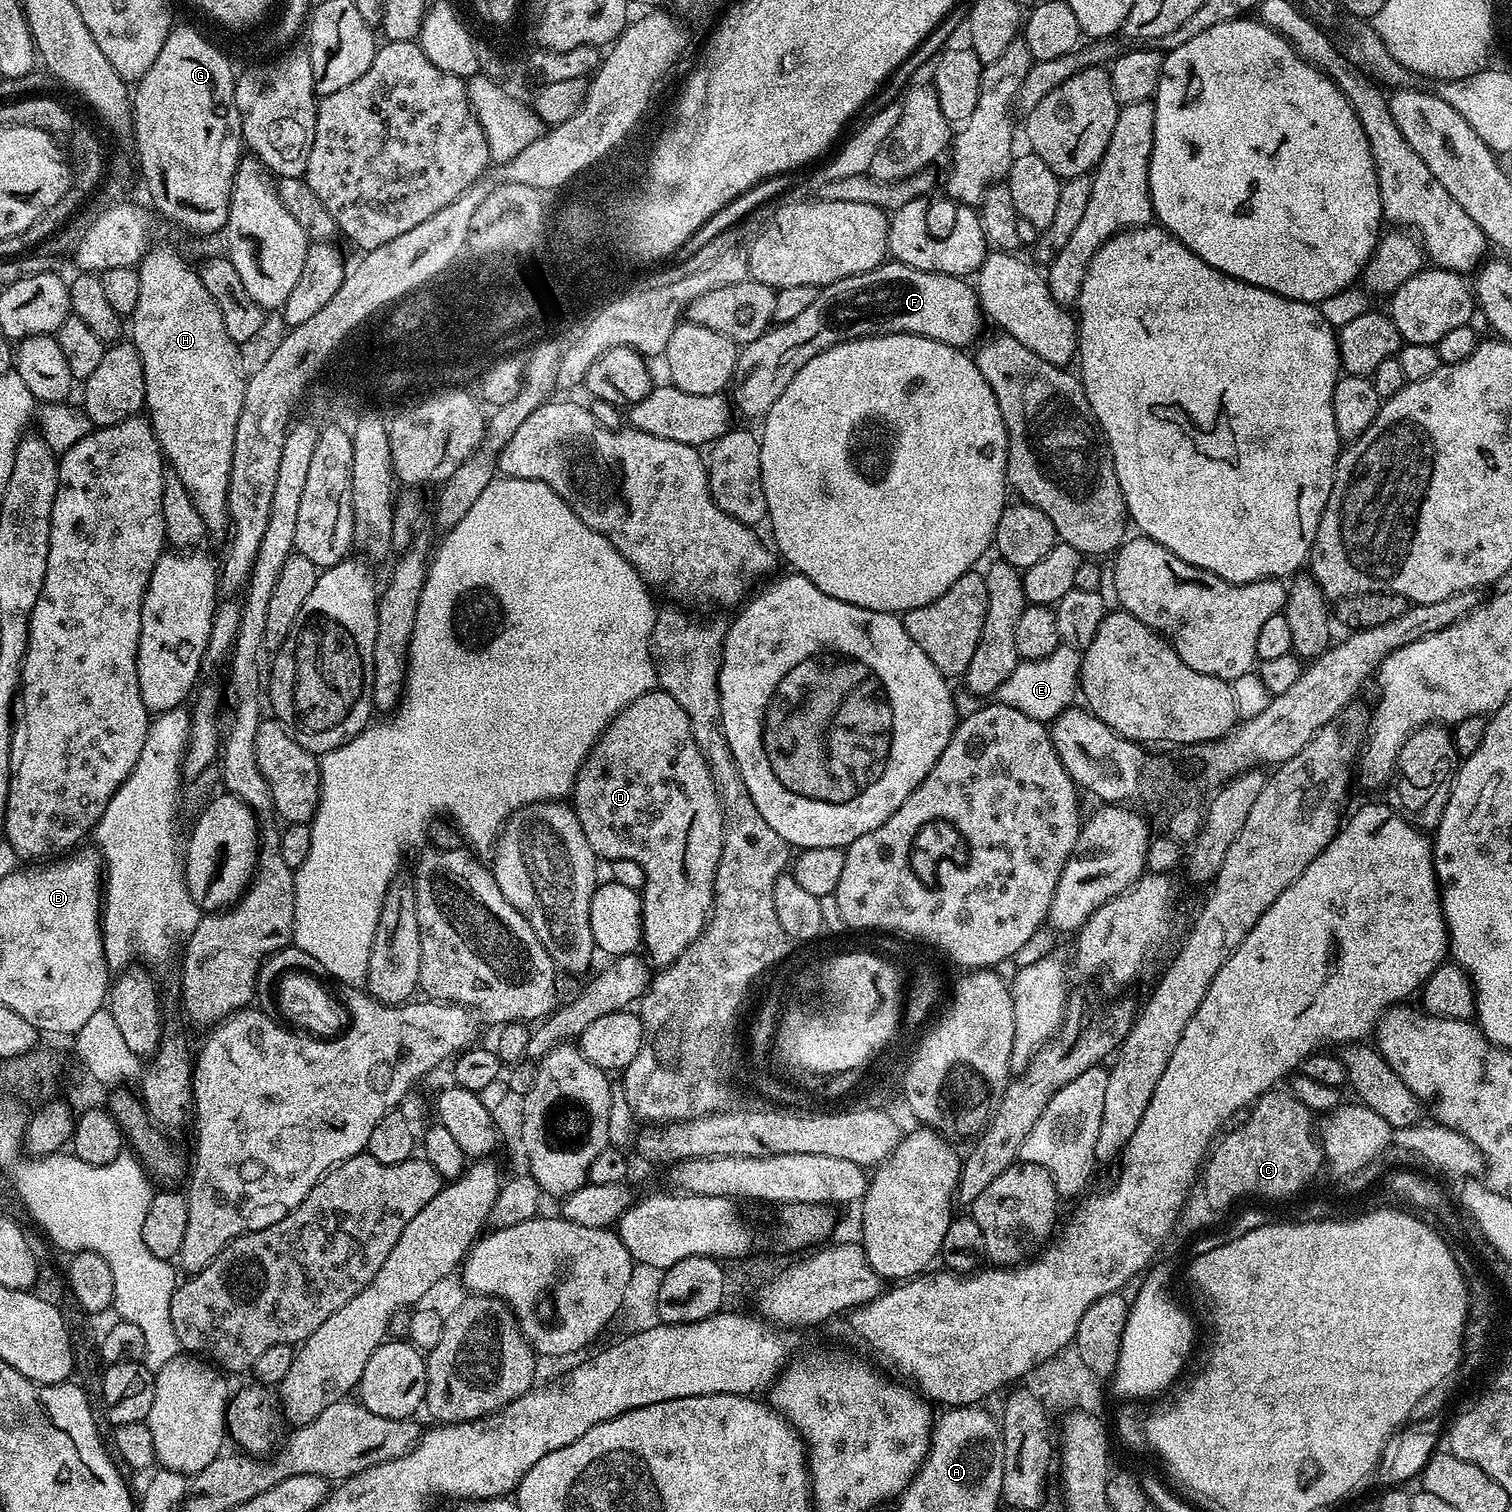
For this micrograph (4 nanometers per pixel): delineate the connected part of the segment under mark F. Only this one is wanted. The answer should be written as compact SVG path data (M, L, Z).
M885 262L869 272L823 285L817 291L814 302L810 302L798 318L769 327L757 340L743 345L736 357L730 400L739 415L741 412L744 416L763 418L768 415L770 406L782 398L782 390L786 390L794 374L798 374L810 358L833 348L835 344L861 336L905 332L964 350L969 347L967 344L977 343L980 320L980 300L971 283L959 276L914 270L905 264Z

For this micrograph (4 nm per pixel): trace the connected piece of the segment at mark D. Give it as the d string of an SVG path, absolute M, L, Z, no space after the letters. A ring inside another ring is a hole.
M662 690L647 692L642 694L642 698L630 702L630 706L623 708L606 725L604 733L600 735L596 745L592 747L590 754L584 759L584 765L580 767L580 772L576 775L576 783L572 786L570 803L576 810L576 817L582 826L582 834L586 834L586 842L590 842L590 846L601 861L629 860L630 862L638 862L638 866L642 866L642 874L644 875L642 893L644 902L642 906L642 922L644 923L642 934L644 939L642 948L647 959L657 969L667 968L702 935L708 924L708 917L712 915L714 878L718 870L718 862L722 858L722 842L724 841L724 815L722 814L720 799L714 790L714 782L710 778L706 758L702 758L702 750L698 750L698 742L694 742L694 734L690 730L690 718L686 718L686 710L682 710L682 706L678 706L678 702L674 702L674 698L670 698L670 694L666 694Z

